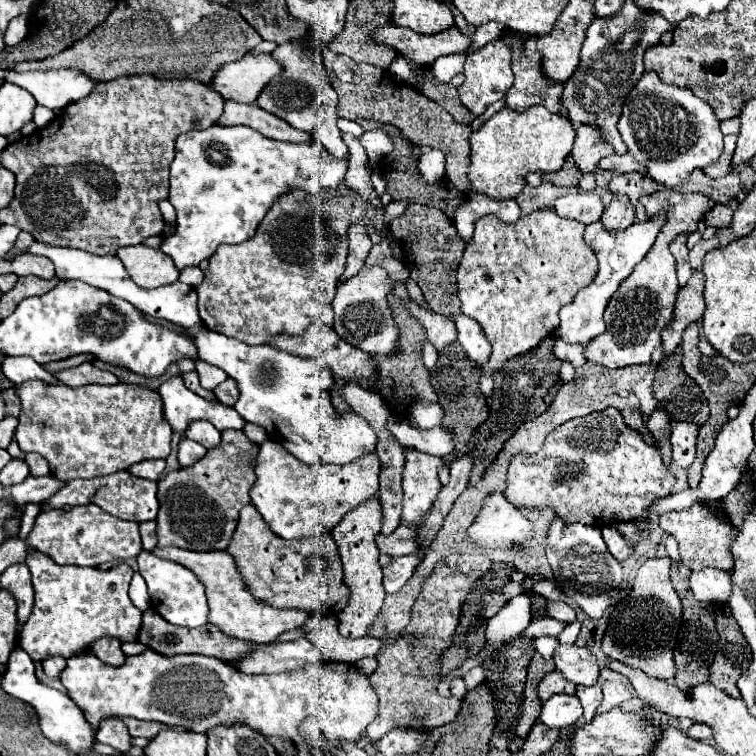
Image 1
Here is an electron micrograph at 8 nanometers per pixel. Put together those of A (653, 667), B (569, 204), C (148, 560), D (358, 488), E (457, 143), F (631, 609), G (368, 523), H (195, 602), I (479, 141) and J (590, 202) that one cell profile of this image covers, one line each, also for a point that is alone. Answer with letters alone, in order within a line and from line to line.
A F
B J
C H
D
E
G
I

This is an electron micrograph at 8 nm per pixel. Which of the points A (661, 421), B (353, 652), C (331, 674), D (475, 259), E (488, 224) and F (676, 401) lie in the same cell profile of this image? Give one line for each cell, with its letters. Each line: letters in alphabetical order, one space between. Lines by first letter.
A
B
C
D E
F

